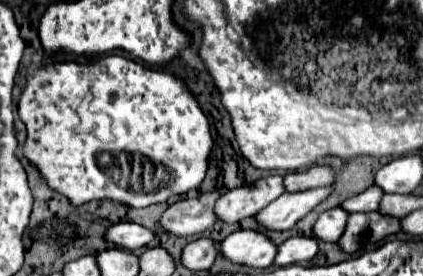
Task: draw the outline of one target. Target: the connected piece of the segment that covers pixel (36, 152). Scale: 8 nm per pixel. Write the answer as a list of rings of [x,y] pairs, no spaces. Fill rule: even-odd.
[[[115,54],[87,64],[63,62],[37,70],[21,94],[19,116],[27,126],[23,156],[39,168],[53,190],[67,196],[75,206],[99,198],[111,198],[133,208],[161,204],[169,196],[201,184],[213,146],[209,120],[177,76],[145,68]],[[133,176],[141,182],[145,178],[145,186],[137,186]]]

